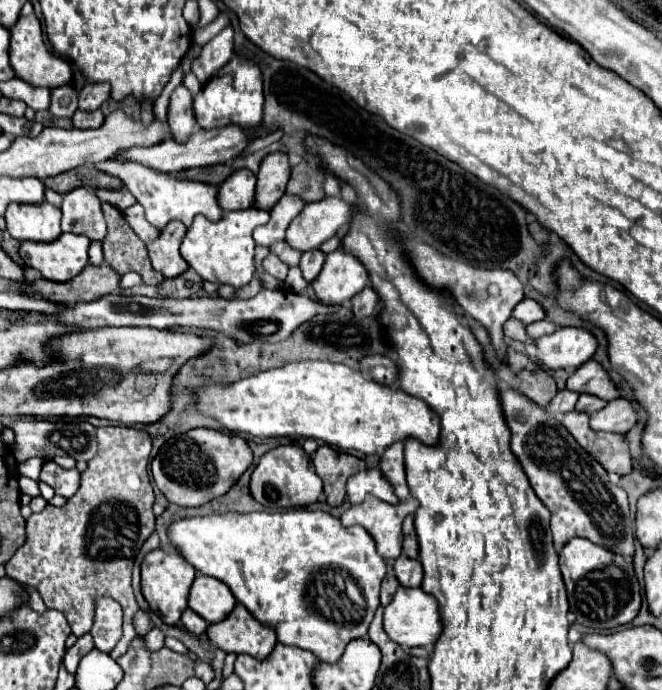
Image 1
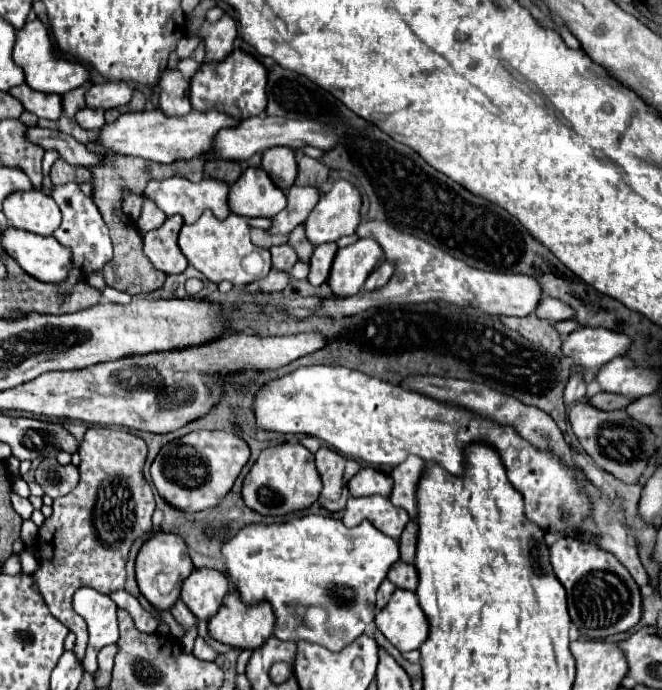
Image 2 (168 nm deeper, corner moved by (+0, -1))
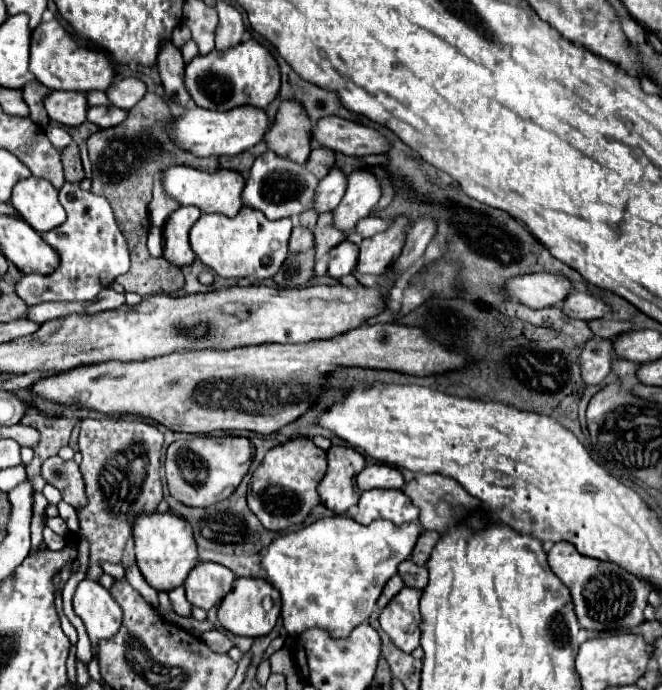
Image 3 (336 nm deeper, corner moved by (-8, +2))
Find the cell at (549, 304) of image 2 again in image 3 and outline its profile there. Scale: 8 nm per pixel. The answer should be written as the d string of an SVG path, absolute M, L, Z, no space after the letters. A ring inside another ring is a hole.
M571 292L563 304L563 312L571 318L581 318L581 320L595 320L611 312L611 306L605 302L593 298L591 294L585 292Z

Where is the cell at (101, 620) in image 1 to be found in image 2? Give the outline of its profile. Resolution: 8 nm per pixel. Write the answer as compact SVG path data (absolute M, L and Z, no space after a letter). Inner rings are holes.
M81 587L73 595L75 611L87 621L89 627L89 645L83 659L87 673L97 671L97 653L101 647L115 643L119 639L117 623L117 603L91 587Z

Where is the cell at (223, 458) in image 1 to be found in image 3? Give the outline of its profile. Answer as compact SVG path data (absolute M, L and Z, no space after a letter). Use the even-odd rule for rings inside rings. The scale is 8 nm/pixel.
M197 436L191 440L177 440L167 448L165 474L173 498L187 506L211 506L231 496L243 476L247 474L255 448L249 438L241 436Z

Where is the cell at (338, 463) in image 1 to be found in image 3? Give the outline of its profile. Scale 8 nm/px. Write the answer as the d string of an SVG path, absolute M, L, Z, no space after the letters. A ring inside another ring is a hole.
M331 446L327 450L329 468L317 486L321 504L325 504L335 514L345 514L359 500L359 490L355 488L357 474L365 468L365 458L355 448Z

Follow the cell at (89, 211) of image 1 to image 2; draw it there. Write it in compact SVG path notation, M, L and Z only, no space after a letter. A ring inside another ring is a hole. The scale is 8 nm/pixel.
M67 183L67 185L57 185L53 189L53 195L55 203L59 205L61 213L63 213L63 223L61 227L55 231L55 239L61 243L61 245L67 245L71 247L73 251L73 261L77 265L75 271L69 273L69 277L59 283L59 291L61 293L71 293L73 285L79 281L79 279L85 279L87 273L95 271L95 269L103 269L103 265L107 261L111 261L113 257L113 247L111 247L111 239L109 239L109 229L105 225L105 221L101 219L101 213L97 209L97 205L93 203L91 197L87 197L77 183Z

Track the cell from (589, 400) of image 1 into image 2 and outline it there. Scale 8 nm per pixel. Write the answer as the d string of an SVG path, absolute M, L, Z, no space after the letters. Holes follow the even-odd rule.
M597 393L593 397L589 397L589 405L601 409L601 411L615 411L615 409L623 409L627 403L631 403L633 399L621 397L621 395L611 395L611 393Z

